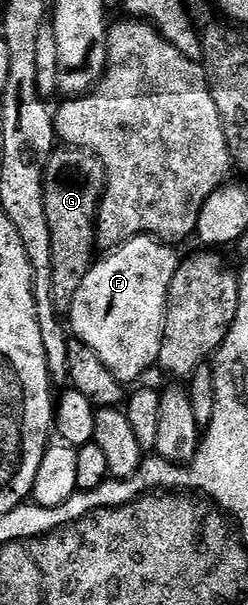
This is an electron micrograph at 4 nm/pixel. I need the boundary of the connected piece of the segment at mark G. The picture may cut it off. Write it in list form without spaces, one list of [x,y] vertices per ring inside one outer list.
[[[57,149],[48,158],[44,167],[44,208],[46,225],[50,225],[50,249],[52,250],[52,299],[57,308],[67,309],[74,301],[86,273],[92,268],[94,254],[92,246],[97,246],[96,209],[104,196],[104,167],[95,155],[84,149]]]

